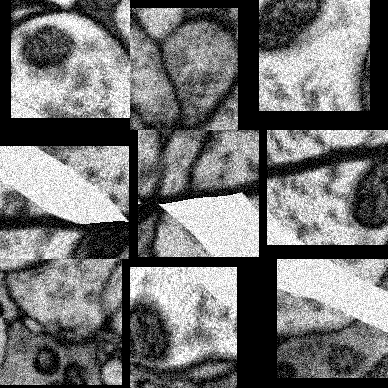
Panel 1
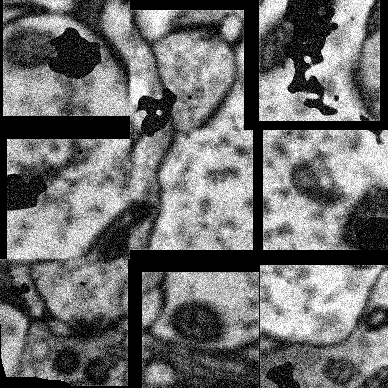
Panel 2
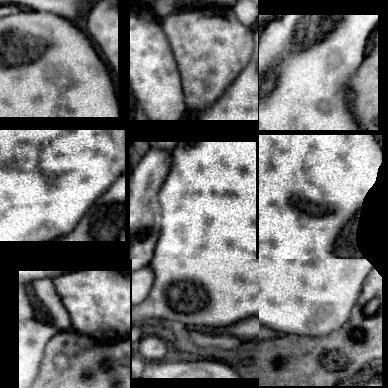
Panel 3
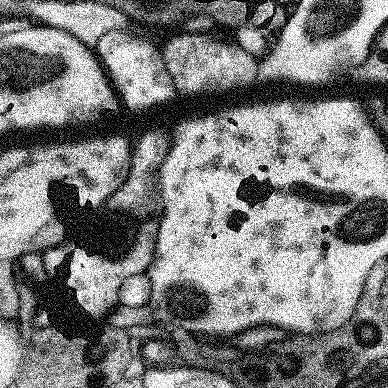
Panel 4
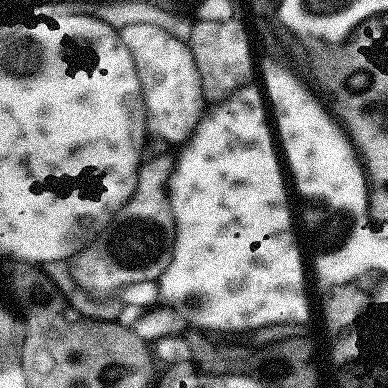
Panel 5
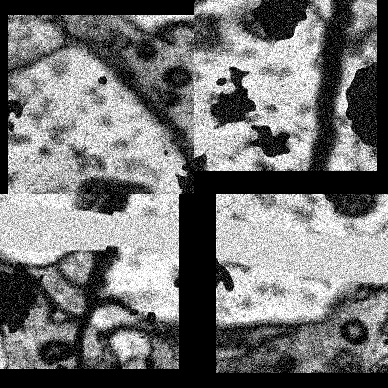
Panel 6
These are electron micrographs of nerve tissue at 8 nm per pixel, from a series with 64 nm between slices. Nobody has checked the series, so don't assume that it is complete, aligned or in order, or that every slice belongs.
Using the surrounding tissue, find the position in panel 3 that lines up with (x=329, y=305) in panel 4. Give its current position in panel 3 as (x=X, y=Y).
(x=322, y=309)

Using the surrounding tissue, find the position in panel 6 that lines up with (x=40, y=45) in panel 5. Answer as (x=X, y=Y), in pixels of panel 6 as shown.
(x=224, y=22)

